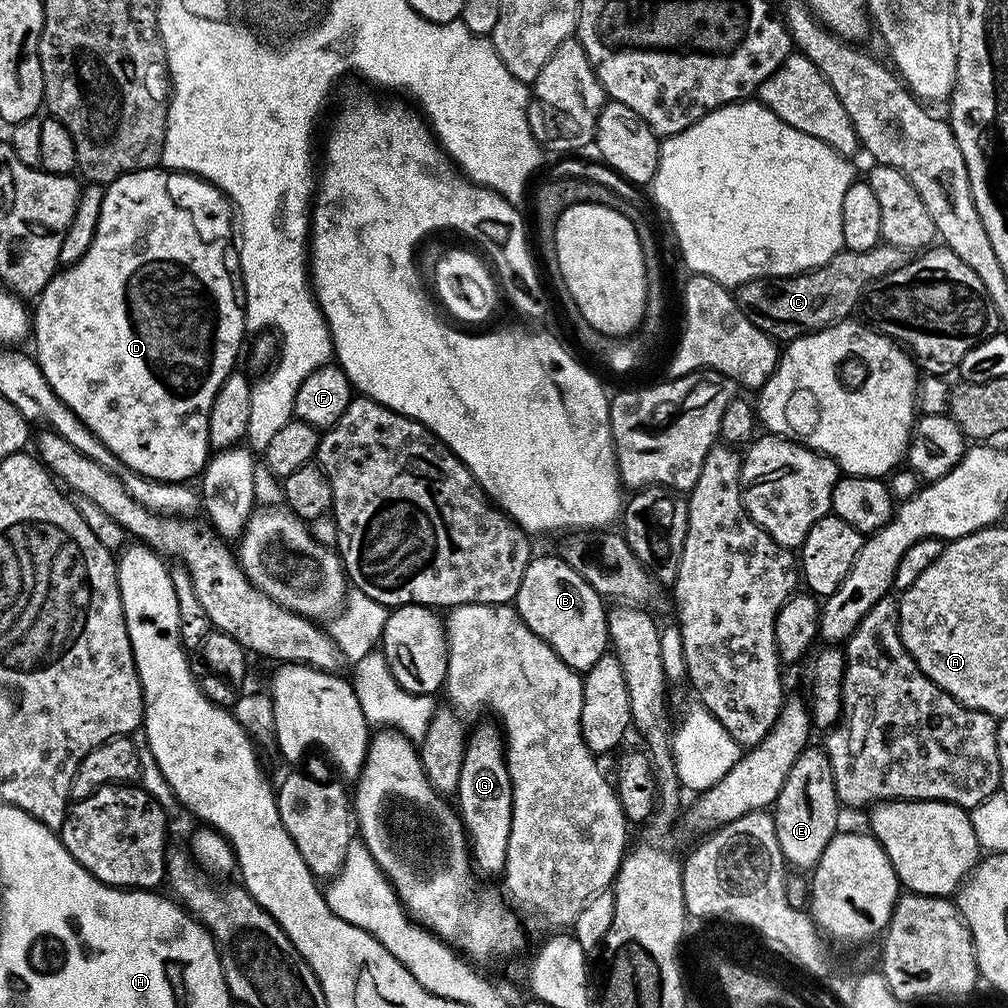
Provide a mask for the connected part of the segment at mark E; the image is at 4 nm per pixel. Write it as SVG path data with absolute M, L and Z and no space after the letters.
M815 746L801 750L794 766L790 766L790 774L786 774L786 782L774 805L776 837L785 865L815 869L826 846L837 835L836 823L840 820L840 811L842 805L836 799L828 756Z

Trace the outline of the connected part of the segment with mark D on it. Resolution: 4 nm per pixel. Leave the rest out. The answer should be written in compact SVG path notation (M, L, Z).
M157 166L157 167L154 167L154 168L143 168L143 169L142 169L142 170L138 170L138 171L137 171L137 172L127 172L127 173L126 173L126 174L122 174L122 175L121 175L121 176L119 176L119 178L118 178L118 179L116 179L116 180L111 180L111 181L110 181L110 182L109 182L109 184L107 184L107 185L106 185L106 187L105 187L105 189L104 189L104 197L103 197L103 198L102 198L102 214L98 214L98 226L97 226L97 227L96 227L96 233L95 233L95 234L94 234L94 240L93 240L93 241L92 241L92 242L90 242L90 250L86 250L86 254L82 254L82 258L78 258L78 262L74 262L74 263L73 263L73 264L70 264L70 265L67 265L67 266L64 266L64 267L61 267L61 268L60 268L60 269L59 269L59 270L57 270L57 271L56 271L56 273L54 273L54 275L52 275L52 277L51 277L51 278L50 278L50 280L49 280L49 282L48 282L48 284L47 284L47 286L45 286L45 288L44 288L44 289L42 289L42 291L40 291L40 294L39 294L39 297L38 297L38 299L37 299L37 300L36 300L36 301L35 301L35 304L36 304L36 303L37 303L37 304L36 304L36 312L35 312L35 308L34 308L34 315L33 315L33 316L32 316L32 317L31 317L31 320L30 320L30 332L31 332L31 335L32 335L32 336L33 336L33 337L34 337L34 336L35 336L35 335L36 335L36 352L35 352L35 351L34 351L34 359L35 359L35 361L36 361L36 363L37 363L37 364L39 364L39 365L40 365L40 369L41 369L41 370L42 370L42 374L43 374L43 375L44 375L44 377L45 377L45 378L46 378L46 382L50 382L50 386L51 386L51 387L52 387L52 389L53 389L53 390L54 390L54 394L55 394L55 395L56 395L56 397L58 397L58 398L59 398L59 400L60 400L60 401L62 401L62 403L64 403L64 404L65 404L65 406L66 406L66 407L67 407L67 408L68 408L68 409L70 409L70 411L71 411L71 412L72 412L72 413L74 413L74 414L75 414L75 416L77 416L77 417L78 417L78 418L79 418L79 420L81 420L81 421L82 421L82 423L84 423L84 425L85 425L85 426L87 426L87 427L88 427L88 428L89 428L89 429L90 429L90 430L91 430L91 431L92 431L92 432L93 432L93 433L94 433L94 434L95 434L95 435L96 435L96 437L98 437L98 439L100 439L100 441L102 441L102 442L103 442L103 443L104 443L104 445L106 445L106 447L107 447L107 448L109 448L109 450L111 450L111 451L112 451L112 453L114 453L114 454L115 454L115 455L116 455L116 456L117 456L117 457L118 457L118 458L119 458L119 459L120 459L120 462L121 462L121 465L124 465L124 466L125 466L125 467L127 467L127 468L129 468L129 469L131 469L131 471L132 471L132 472L137 472L137 473L139 473L139 475L140 475L140 476L149 476L149 478L151 478L151 479L152 479L152 480L165 480L165 481L166 481L166 482L170 482L170 483L171 483L171 484L178 484L178 483L181 483L181 482L188 482L188 481L191 481L191 480L192 480L192 479L193 479L193 478L196 478L196 477L199 477L199 476L200 476L200 475L201 475L201 473L203 473L203 470L204 470L204 465L205 465L205 464L207 464L207 463L208 463L208 461L209 461L209 459L210 459L210 445L209 445L209 443L208 443L208 423L209 423L209 422L210 422L210 406L214 406L214 394L218 394L218 390L219 390L219 389L220 389L220 387L221 387L221 386L222 386L222 382L226 382L226 378L227 378L227 377L228 377L228 375L230 375L230 374L231 374L231 373L232 373L232 372L233 372L233 371L234 371L234 369L235 369L235 368L236 368L236 367L237 367L237 364L236 364L236 359L238 359L238 358L239 358L239 356L240 356L240 343L242 343L242 342L243 342L243 340L244 340L244 332L245 332L245 333L246 333L246 317L245 317L245 314L244 314L244 310L243 310L243 307L242 307L242 300L241 300L241 297L240 297L240 296L239 296L239 295L238 295L238 284L237 284L237 281L236 281L236 284L235 284L235 282L234 282L234 281L232 281L232 272L231 272L231 270L230 270L230 269L228 269L228 263L230 263L230 262L231 262L231 260L232 260L232 263L233 263L233 260L234 260L234 256L233 256L233 252L234 252L234 244L233 244L233 241L232 241L232 244L231 244L231 242L230 242L230 241L228 241L228 240L227 240L227 238L226 238L226 237L224 237L224 236L215 236L215 234L214 234L214 233L212 233L212 232L200 232L200 224L199 224L199 222L198 222L198 221L196 221L196 216L224 216L224 215L226 215L226 214L227 214L227 212L230 212L230 201L229 201L229 199L228 199L228 197L227 197L227 196L225 196L225 195L224 195L224 193L223 193L223 192L221 192L221 191L220 191L220 189L219 189L219 188L217 188L217 187L216 187L216 185L215 185L215 184L212 184L212 183L210 183L210 181L208 181L208 180L201 180L201 179L200 179L200 177L199 177L199 176L193 176L193 175L191 175L191 174L184 174L184 175L181 175L181 176L180 176L180 177L179 177L179 179L180 179L180 184L179 184L179 182L178 182L178 181L176 181L176 180L171 180L171 178L170 178L170 177L168 177L168 176L167 176L167 175L168 175L168 176L171 176L171 175L169 175L169 173L168 173L168 172L167 172L167 171L165 171L165 169L164 169L164 168L163 168L163 167L160 167L160 166Z

